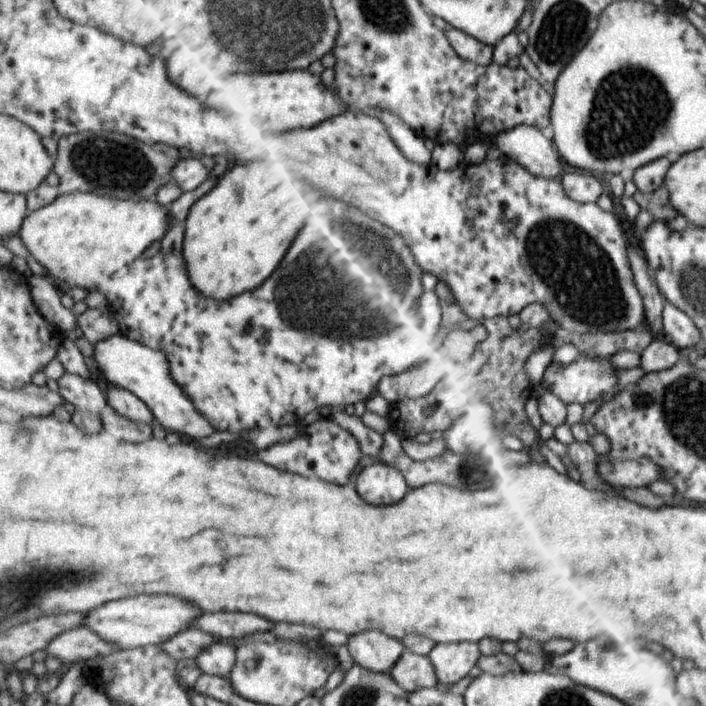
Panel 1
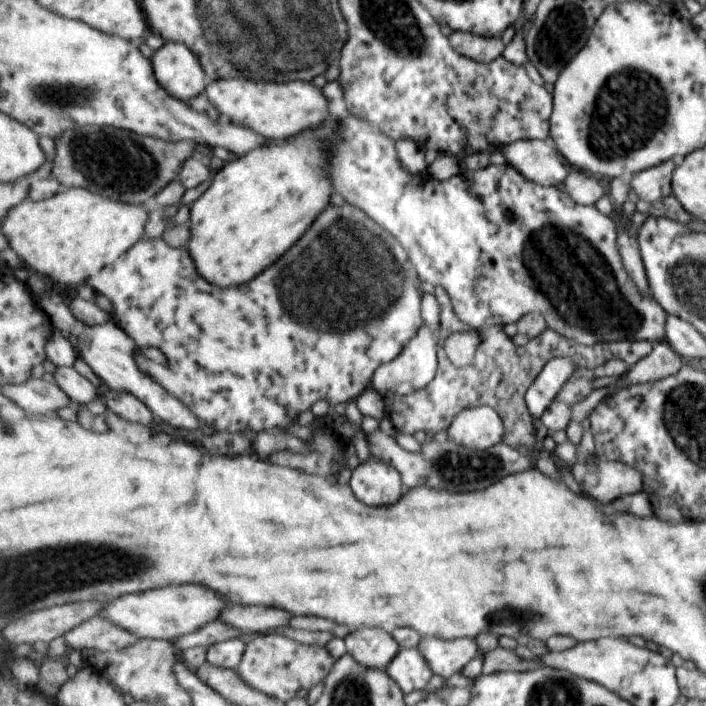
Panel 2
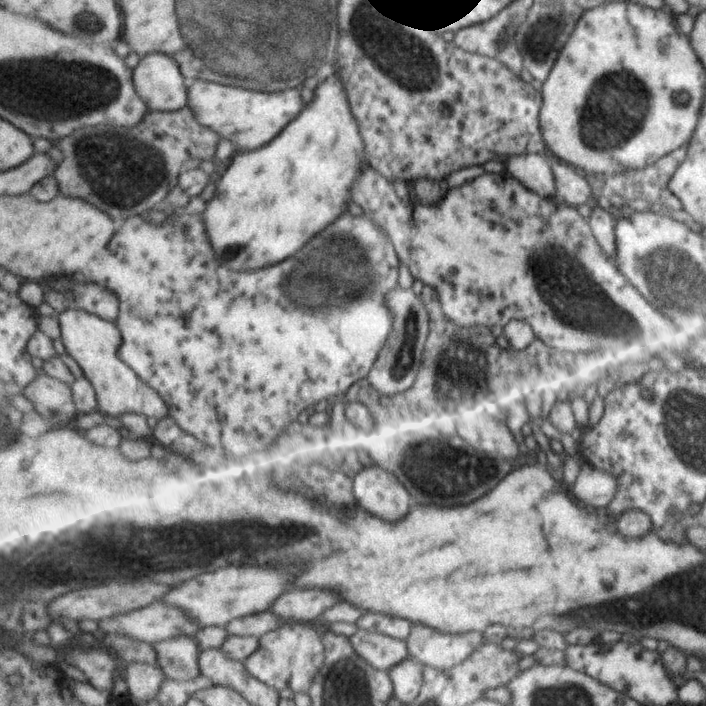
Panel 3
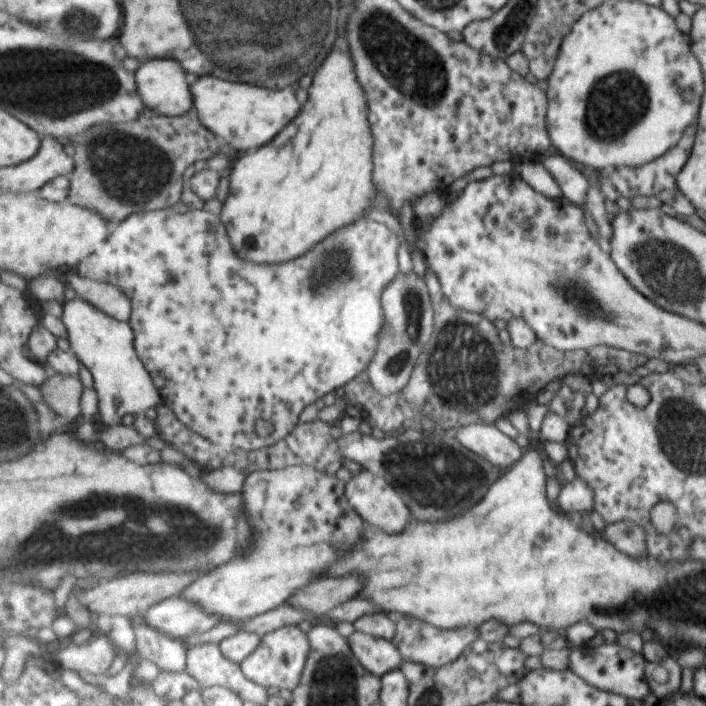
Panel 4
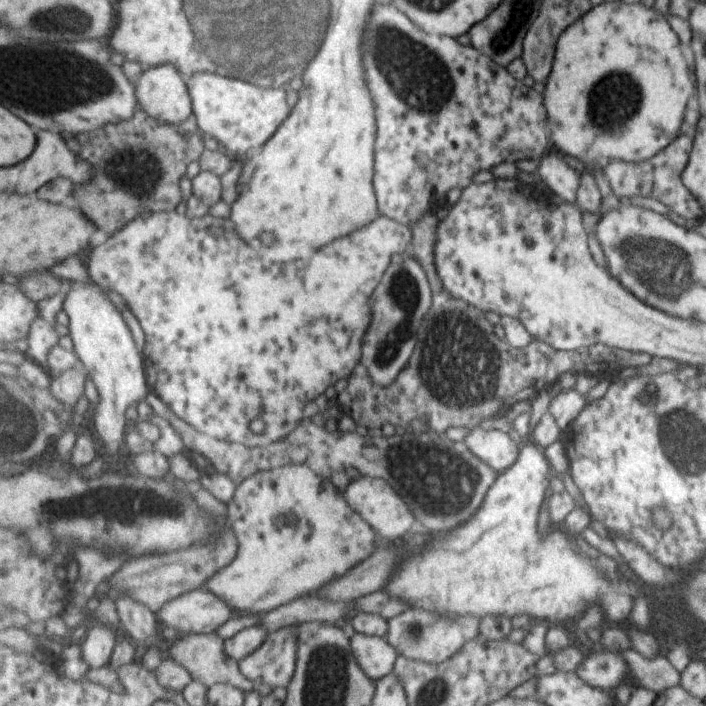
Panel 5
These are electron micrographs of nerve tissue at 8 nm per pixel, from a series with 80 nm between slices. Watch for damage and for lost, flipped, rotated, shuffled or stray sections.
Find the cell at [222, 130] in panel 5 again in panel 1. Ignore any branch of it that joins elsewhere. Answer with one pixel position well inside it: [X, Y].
[266, 97]

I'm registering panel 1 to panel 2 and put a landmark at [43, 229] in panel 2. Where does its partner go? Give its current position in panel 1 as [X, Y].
[46, 233]

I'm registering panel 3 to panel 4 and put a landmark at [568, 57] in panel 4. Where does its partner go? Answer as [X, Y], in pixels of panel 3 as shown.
[563, 59]

